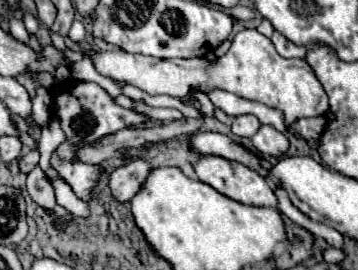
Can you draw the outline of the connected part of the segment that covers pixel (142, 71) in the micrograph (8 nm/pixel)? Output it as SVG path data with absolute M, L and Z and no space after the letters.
M242 29L240 33L236 33L230 51L218 57L216 63L208 63L204 57L156 59L146 55L132 55L122 49L114 49L110 53L90 53L90 57L98 73L116 81L132 83L150 95L164 93L174 97L186 97L192 87L196 87L198 91L218 87L248 101L258 101L268 107L280 109L286 115L286 125L294 123L300 117L320 117L328 113L328 95L324 93L310 65L304 59L280 57L272 41L256 29Z

